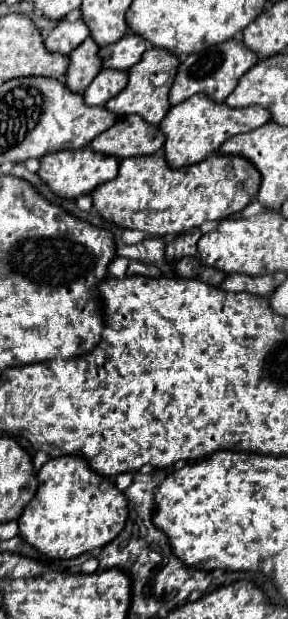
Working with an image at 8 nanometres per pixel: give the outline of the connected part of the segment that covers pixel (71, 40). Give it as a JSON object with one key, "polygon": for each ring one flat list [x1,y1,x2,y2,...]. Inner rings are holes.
{"polygon":[[63,19,45,37,43,45,51,53,63,53,63,55,67,55,67,53,71,53,71,49,75,49,77,45,81,45,87,37,89,37,89,29,83,23,83,19,77,19,73,23,69,23,69,21]]}

